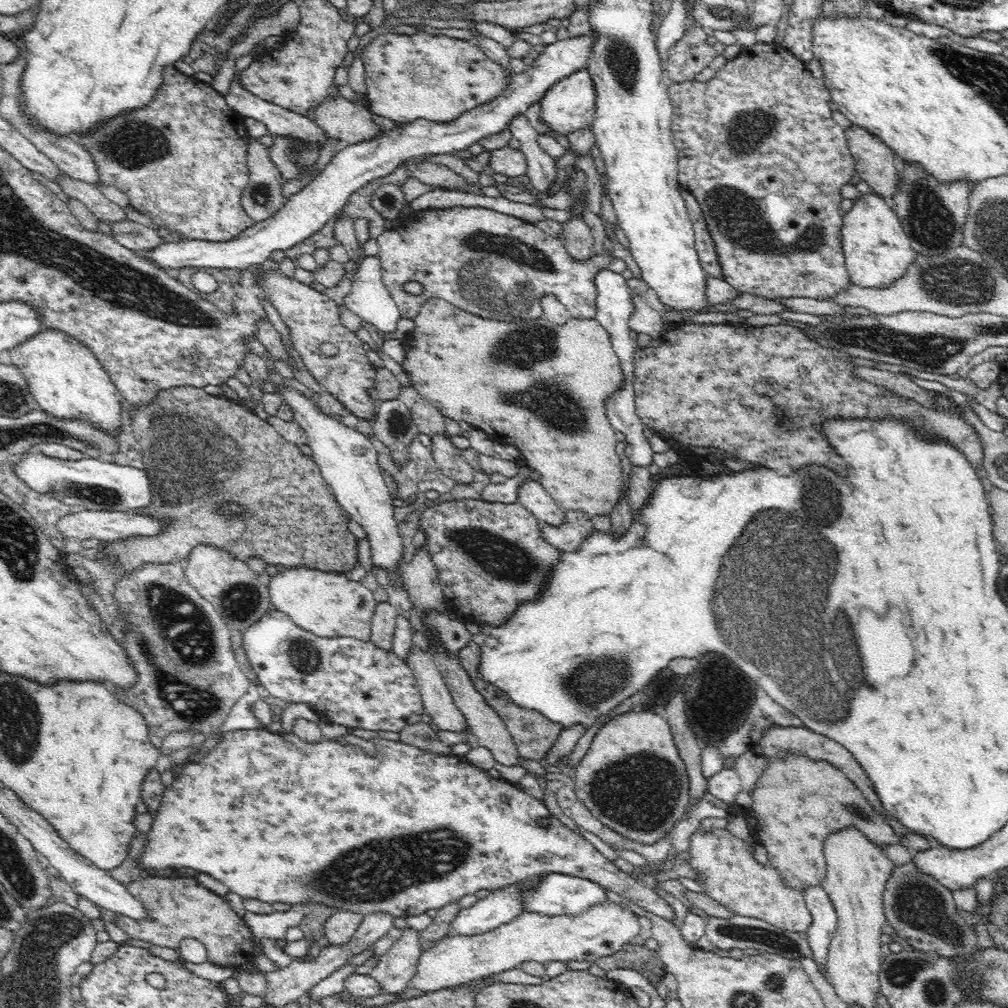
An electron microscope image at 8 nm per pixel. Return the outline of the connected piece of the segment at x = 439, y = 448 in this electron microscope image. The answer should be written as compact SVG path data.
M437 434L431 437L432 454L440 470L457 483L470 485L474 481L474 468L468 463L448 436Z

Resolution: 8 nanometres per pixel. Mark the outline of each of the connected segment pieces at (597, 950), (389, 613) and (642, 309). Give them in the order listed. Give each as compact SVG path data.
M609 900L606 902L598 902L588 906L582 914L542 914L541 912L526 912L522 910L514 920L484 932L484 934L472 934L472 936L462 936L449 933L442 940L434 942L432 946L426 950L421 950L420 959L417 965L410 985L412 988L418 989L421 995L438 993L444 990L461 990L461 985L472 981L480 981L494 974L500 974L511 969L520 969L523 962L538 962L541 965L550 961L574 962L574 959L596 963L594 958L601 956L612 956L620 950L624 950L623 944L628 944L634 936L638 936L640 932L640 923L638 923L637 915L632 913L628 907L622 907Z
M378 602L374 608L374 617L371 621L370 641L378 648L392 649L392 640L396 630L398 612L388 602Z
M632 292L632 301L634 301L634 312L628 320L630 329L637 333L649 334L654 340L663 338L663 335L671 330L670 324L662 319L660 313L644 302L642 295Z

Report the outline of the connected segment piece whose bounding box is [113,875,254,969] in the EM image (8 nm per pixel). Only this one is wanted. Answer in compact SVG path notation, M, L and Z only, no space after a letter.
M145 875L126 884L132 893L146 907L147 916L133 921L116 913L114 923L128 936L150 942L154 946L168 946L174 950L180 946L182 938L195 938L207 949L209 962L220 967L244 967L253 961L254 935L232 906L220 895L213 893L198 883L195 878L152 877Z

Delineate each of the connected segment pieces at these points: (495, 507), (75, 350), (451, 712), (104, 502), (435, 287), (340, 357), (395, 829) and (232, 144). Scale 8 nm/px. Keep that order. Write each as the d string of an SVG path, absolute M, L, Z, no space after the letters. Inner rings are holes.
M450 497L441 501L423 511L420 529L427 534L424 548L431 553L432 561L438 567L438 581L445 600L462 612L464 621L490 626L504 624L520 603L528 603L540 596L549 581L551 568L560 562L562 553L546 542L539 519L518 502L504 504Z
M46 328L9 350L11 362L25 378L39 410L54 419L78 420L107 434L121 432L119 398L111 380L83 343L66 334Z
M412 644L405 661L416 677L417 690L420 691L426 714L432 717L432 726L450 732L466 731L466 719L456 707L450 689L432 655Z
M42 452L26 454L22 458L22 470L16 472L22 483L36 493L52 493L60 503L74 506L78 512L104 511L120 513L145 508L152 500L151 474L131 466L104 462L94 458L62 460L48 458Z
M465 205L416 211L416 216L404 220L404 226L400 230L380 234L376 236L376 242L380 244L378 259L382 263L382 281L396 301L402 318L414 317L419 306L428 299L444 299L458 309L493 321L536 321L544 319L539 297L551 297L558 299L572 317L596 319L596 272L608 270L611 261L611 252L606 248L602 253L594 254L592 260L576 261L566 251L559 237L548 235L535 223L496 212L494 209ZM409 282L420 283L424 287L424 293L406 293L404 286Z
M272 264L267 265L264 288L267 300L277 309L289 328L291 344L301 356L305 368L354 416L372 422L378 405L368 396L368 389L374 388L376 384L376 369L366 355L366 344L344 327L338 313L339 304L311 286L275 272ZM322 342L334 344L338 348L338 354L324 354L320 349Z
M236 730L226 731L224 740L218 744L210 756L206 756L200 764L190 764L184 768L182 776L168 788L166 792L161 790L159 803L156 809L160 812L154 818L152 830L148 832L148 846L138 866L148 868L176 868L188 867L199 872L204 872L216 878L228 886L231 892L236 892L243 898L256 898L262 902L280 902L280 904L320 904L334 910L357 912L362 916L374 914L374 912L387 912L393 918L406 918L407 913L423 911L426 908L438 908L444 902L456 903L466 895L478 894L478 890L496 890L504 888L508 884L522 882L526 878L543 878L547 873L558 872L568 876L578 876L592 884L596 883L606 889L610 889L632 903L638 904L662 918L673 920L672 907L646 883L639 884L628 873L618 869L612 861L602 855L588 840L577 834L562 822L558 828L554 826L542 826L540 820L552 818L550 810L544 805L544 801L528 795L517 786L507 780L492 778L485 770L473 766L465 756L440 756L423 751L420 748L402 741L392 741L384 738L373 738L374 752L368 754L360 746L344 744L341 740L322 740L306 742L299 739L292 732L282 735L270 734L264 730Z
M168 66L163 71L163 84L153 96L153 99L140 110L134 110L134 116L116 116L114 120L106 120L106 124L98 124L89 132L88 135L70 135L68 136L74 143L82 146L88 151L97 166L100 182L115 186L121 190L129 198L129 204L136 210L150 216L153 222L160 227L166 227L175 230L181 238L191 238L192 240L209 240L210 242L222 242L222 240L230 240L236 238L242 230L246 230L248 226L252 226L253 220L244 210L240 198L242 198L242 190L248 184L248 146L249 132L243 123L243 116L239 115L234 109L228 106L223 95L218 93L209 84L199 81L195 77L186 76L180 73L175 67Z

